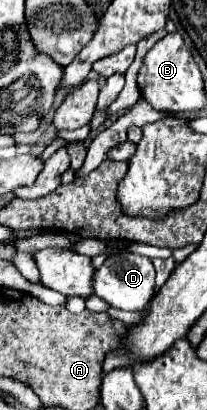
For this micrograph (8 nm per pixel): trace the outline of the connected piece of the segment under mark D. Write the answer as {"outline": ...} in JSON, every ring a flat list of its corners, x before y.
{"outline":[[115,254,115,256,109,256,109,260,95,272,93,286,95,286,95,296,103,298,109,306,119,310,141,312,143,308,147,308,147,304,155,294,155,268,151,260,145,256]]}

